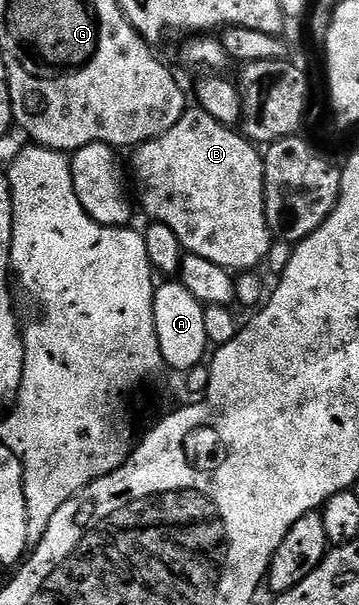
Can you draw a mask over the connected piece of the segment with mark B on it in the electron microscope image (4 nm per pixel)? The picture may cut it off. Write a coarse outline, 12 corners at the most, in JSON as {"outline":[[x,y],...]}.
{"outline":[[188,109],[137,148],[147,220],[231,273],[267,262],[264,155]]}

